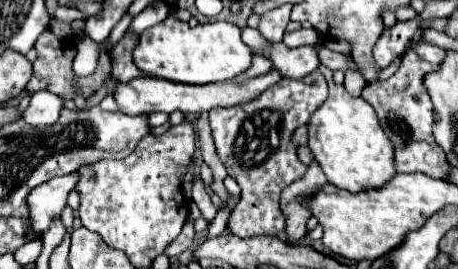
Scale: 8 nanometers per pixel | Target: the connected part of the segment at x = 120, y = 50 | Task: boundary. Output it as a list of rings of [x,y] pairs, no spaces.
[[[127,31],[125,37],[115,45],[113,53],[115,53],[115,59],[113,59],[113,77],[121,83],[129,81],[129,79],[135,79],[135,77],[145,77],[141,75],[141,71],[137,71],[137,65],[133,63],[133,47],[137,45],[137,33],[133,31]]]

